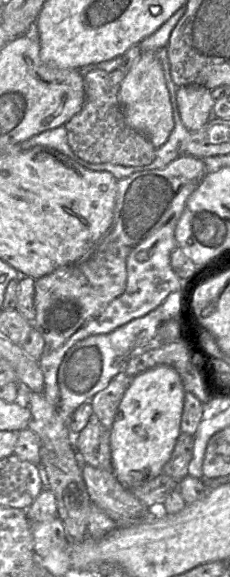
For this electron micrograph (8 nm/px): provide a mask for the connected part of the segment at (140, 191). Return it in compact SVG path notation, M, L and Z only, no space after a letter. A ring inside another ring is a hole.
M181 154L164 168L141 171L138 173L134 173L127 178L118 180L113 223L108 233L102 238L91 255L79 262L60 267L54 272L36 280L35 318L32 322L32 327L34 326L41 333L44 339L43 352L38 360L38 364L44 377L43 395L45 396L46 400L56 409L59 402L57 372L64 358L64 355L75 343L93 335L108 334L116 328L127 324L131 320L145 316L146 314L160 306L171 292L180 290L180 278L175 274L170 263L170 255L172 251L178 246L175 239L175 229L182 215L187 199L200 185L206 174L207 169L203 162L203 159L196 158L187 154Z

